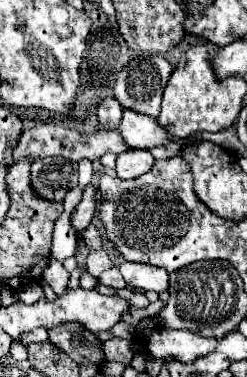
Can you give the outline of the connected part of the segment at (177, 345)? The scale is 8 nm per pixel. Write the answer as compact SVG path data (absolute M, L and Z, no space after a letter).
M159 327L145 341L145 347L153 357L159 357L159 359L173 355L179 361L193 361L195 357L211 353L217 347L217 339L207 339L183 329L171 331L171 329Z

